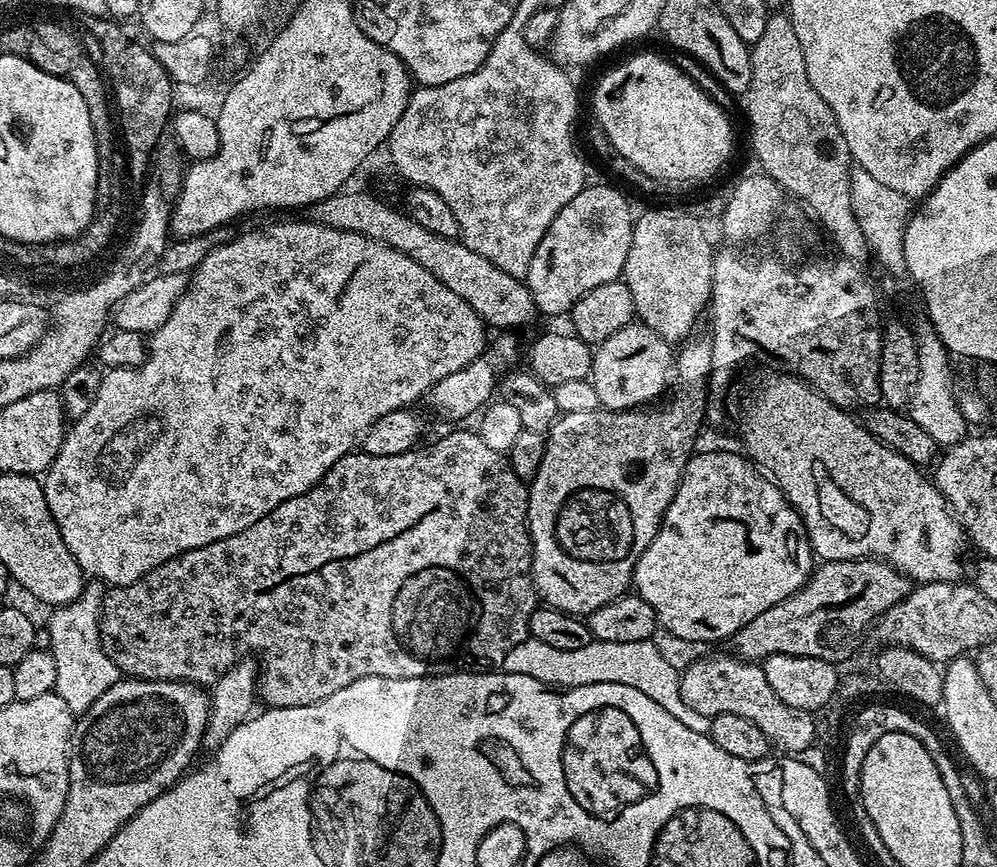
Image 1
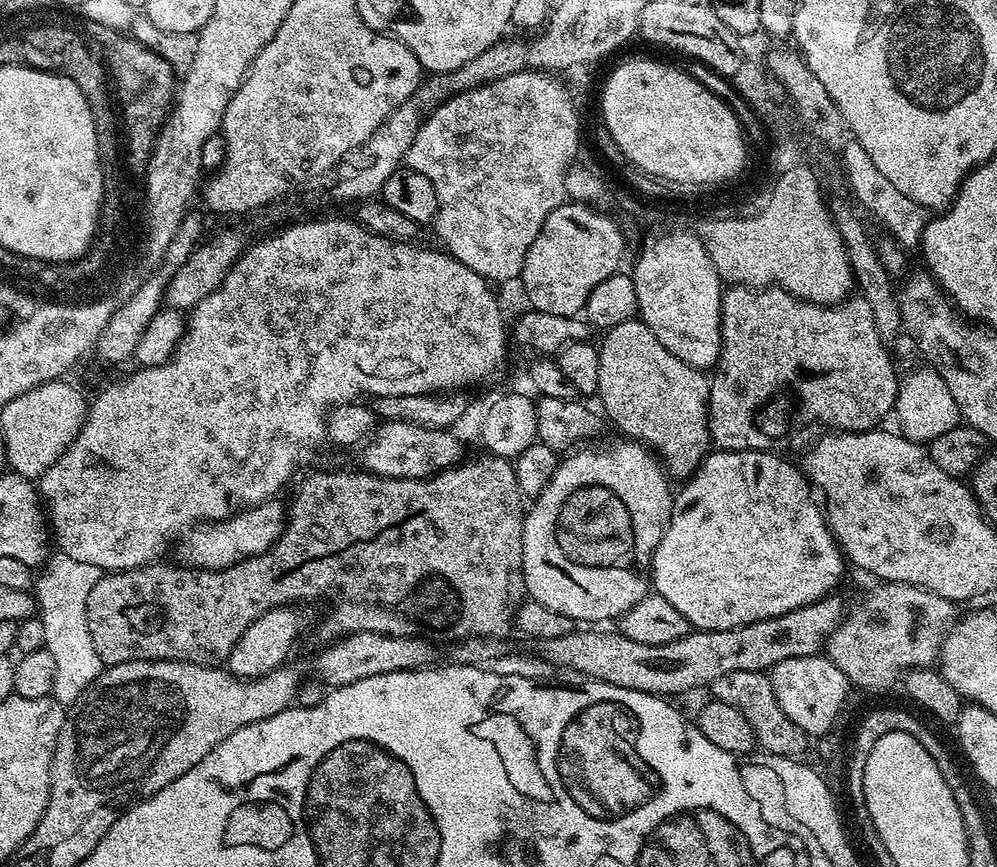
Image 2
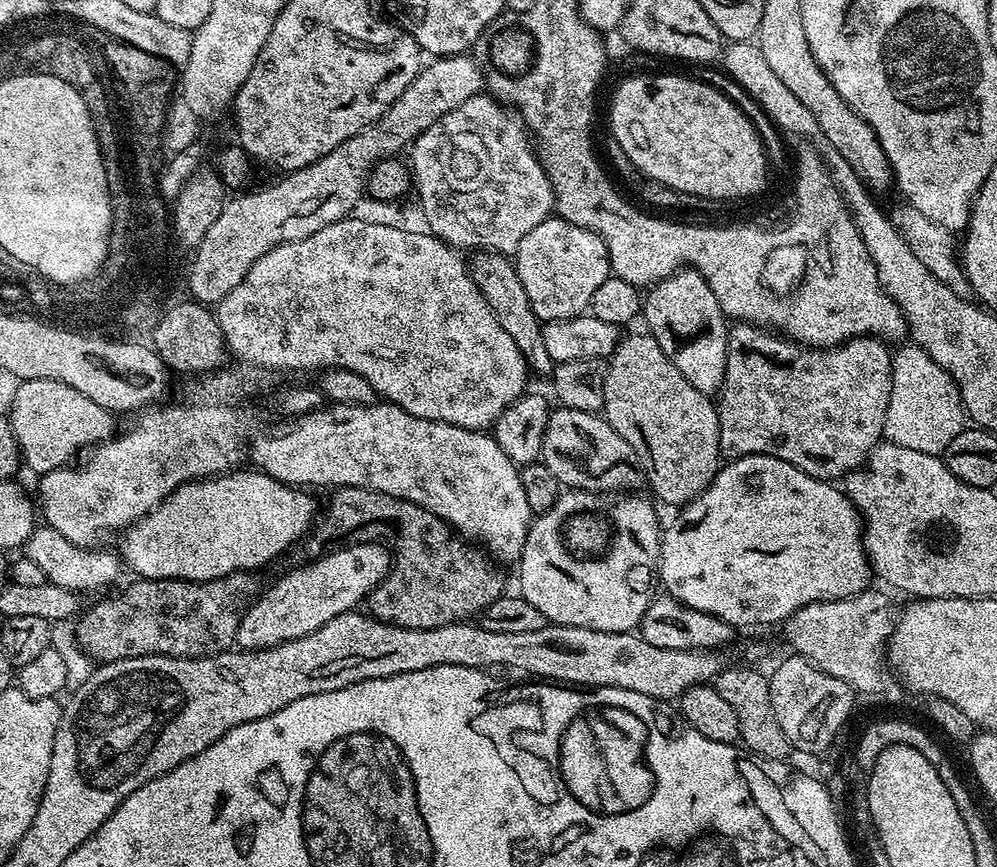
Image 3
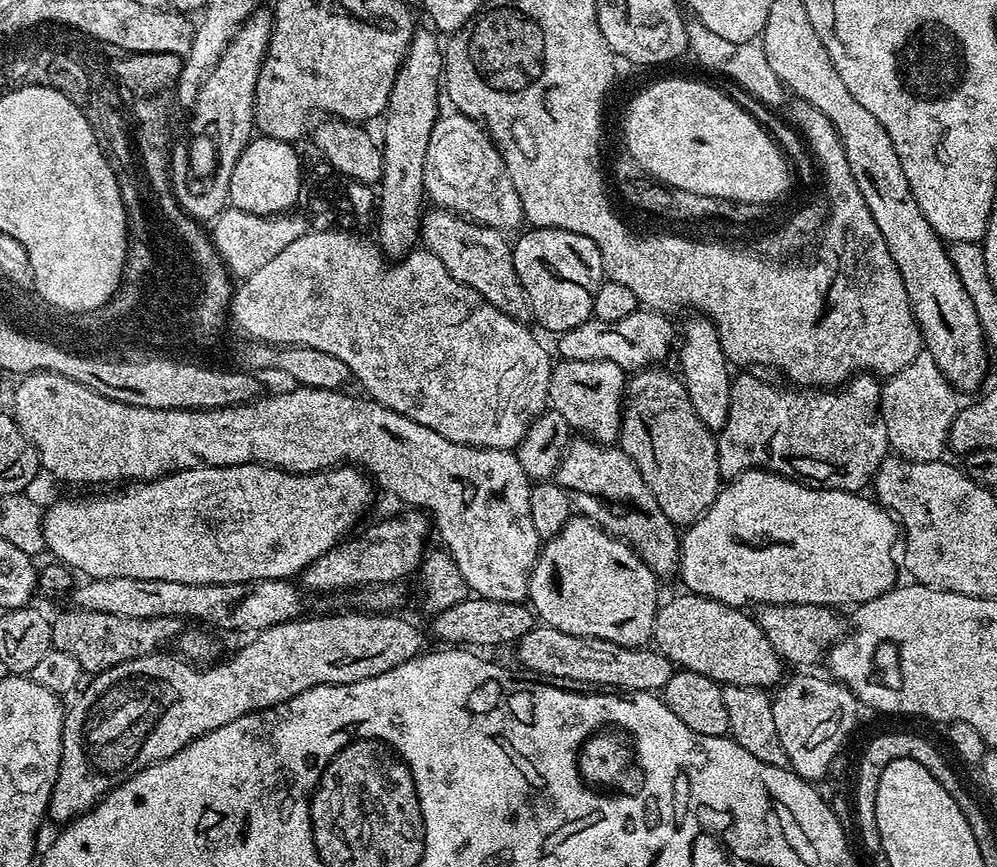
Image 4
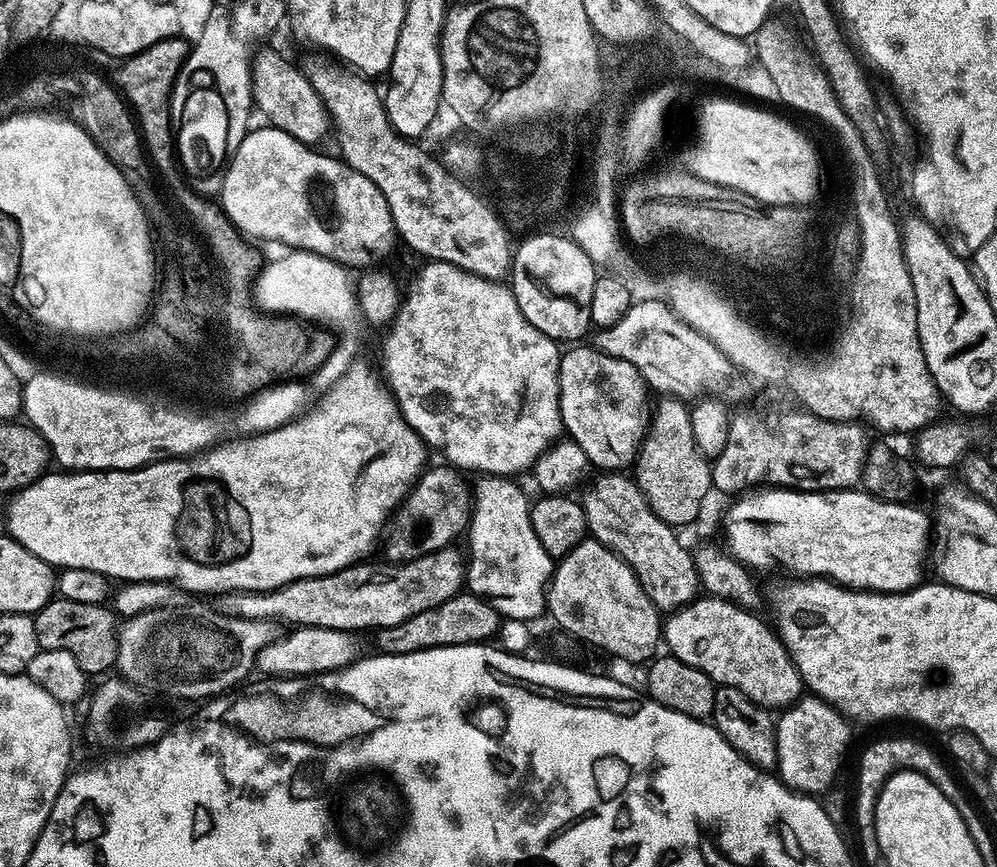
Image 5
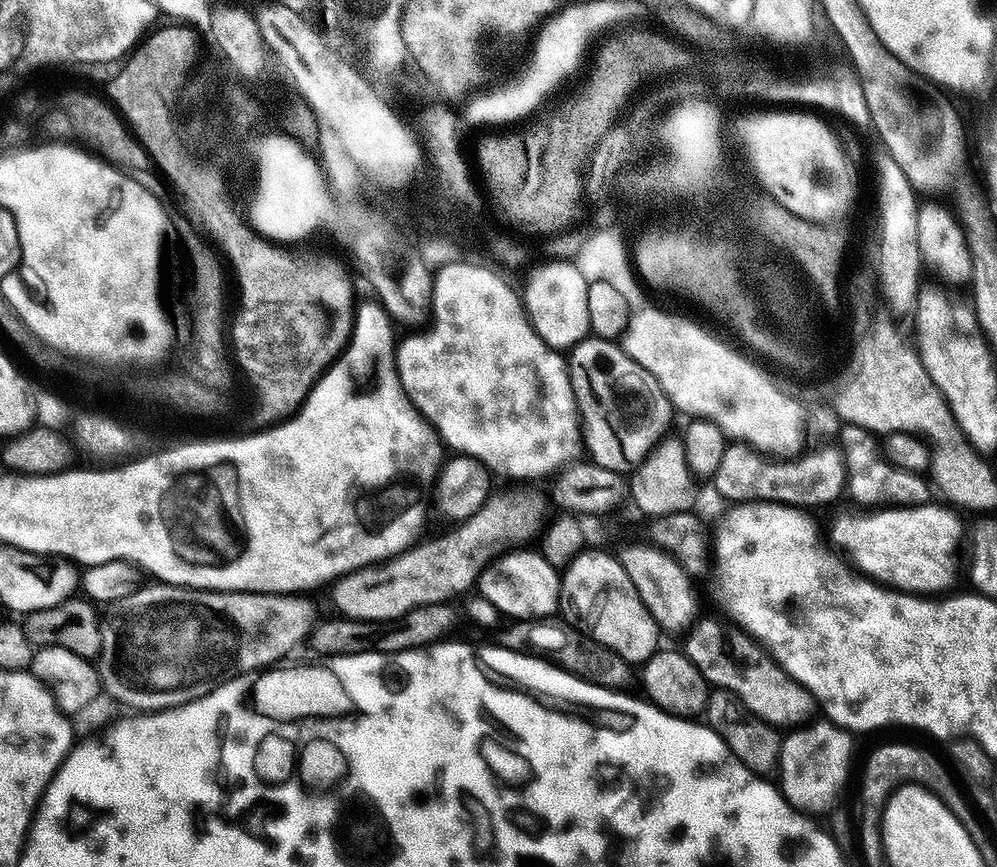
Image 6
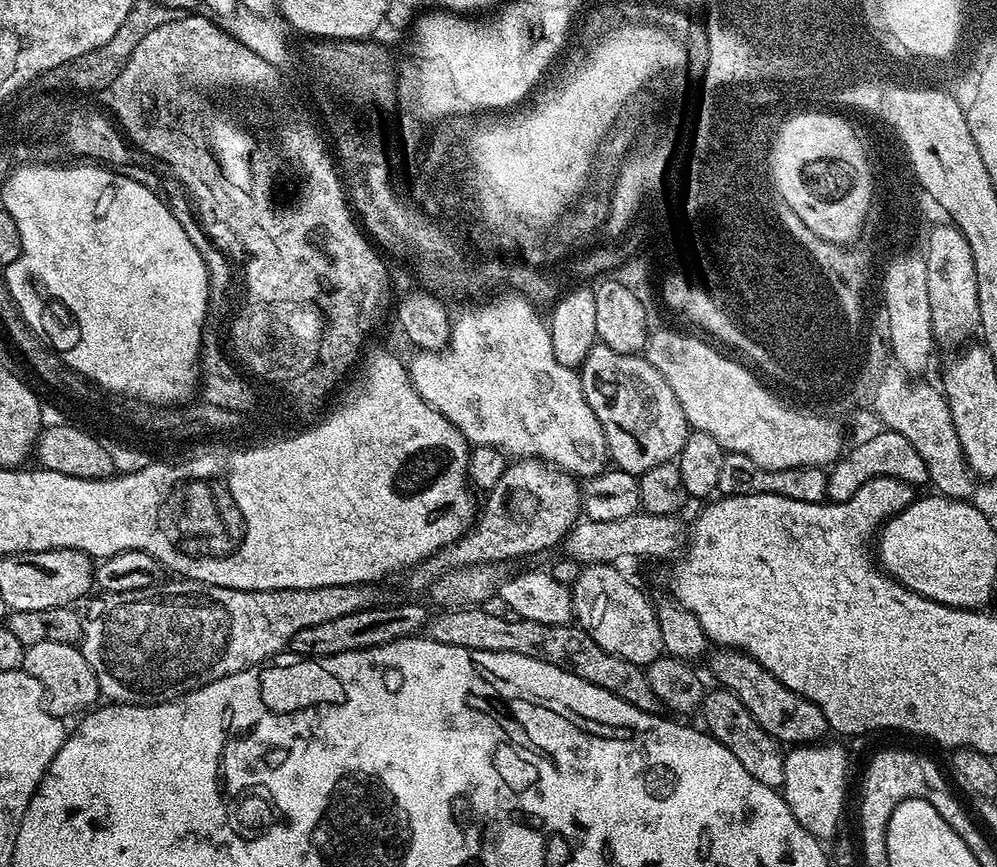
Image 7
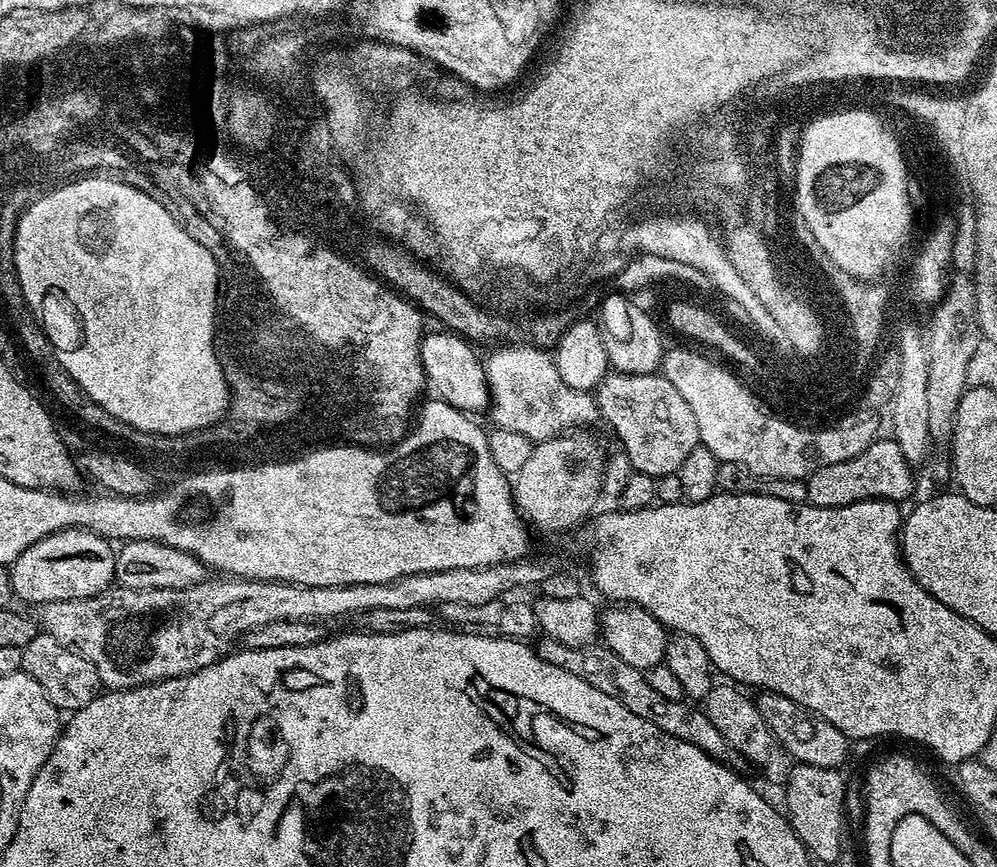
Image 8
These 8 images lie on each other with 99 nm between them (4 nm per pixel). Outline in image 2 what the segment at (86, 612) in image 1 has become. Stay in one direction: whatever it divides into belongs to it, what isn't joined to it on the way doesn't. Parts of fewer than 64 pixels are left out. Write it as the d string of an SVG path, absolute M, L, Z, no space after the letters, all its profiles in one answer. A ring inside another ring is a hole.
M61 552L53 553L42 571L35 579L34 595L38 618L44 627L44 647L54 657L52 696L59 704L70 706L102 671L98 650L94 650L94 638L90 638L90 626L86 622L86 598L90 598L95 583L104 573L98 566L78 562Z

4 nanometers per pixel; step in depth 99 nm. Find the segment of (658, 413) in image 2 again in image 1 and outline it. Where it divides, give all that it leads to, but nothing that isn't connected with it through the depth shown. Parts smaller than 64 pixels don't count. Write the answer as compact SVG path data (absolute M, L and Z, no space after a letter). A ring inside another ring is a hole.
M633 322L610 334L606 342L595 345L590 387L598 390L601 409L609 412L636 410L659 401L665 395L670 384L670 369L673 364L673 345L654 334L650 326Z

